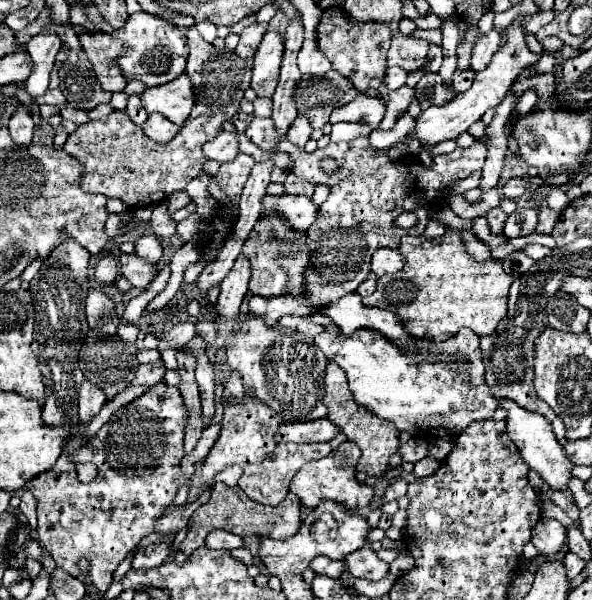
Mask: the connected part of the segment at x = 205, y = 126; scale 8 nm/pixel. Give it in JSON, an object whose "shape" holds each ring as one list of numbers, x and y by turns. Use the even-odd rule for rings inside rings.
{"shape":[[269,23,249,25,241,33,237,51,225,55,221,55,221,51,207,43,195,27,189,27,185,35,189,43,189,61,185,75,191,77,199,101,195,103,195,109,187,119,187,125,181,127,181,131,175,135,171,143,155,143,143,133,141,127,137,127,143,125,149,117,137,95,129,97,129,105,125,109,129,117,123,111,113,111,107,117,81,125,75,133,69,135,63,149,75,159,79,159,79,163,85,167,81,181,83,191,101,193,105,197,117,197,131,209,149,207,159,201,165,201,175,191,185,191,187,183,203,173,207,157,203,155,201,147,213,137,217,137,221,131,221,123,231,121,231,117,237,113,239,101,243,99,243,93,249,89,253,55,267,27]]}

